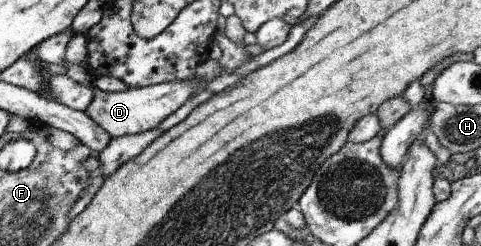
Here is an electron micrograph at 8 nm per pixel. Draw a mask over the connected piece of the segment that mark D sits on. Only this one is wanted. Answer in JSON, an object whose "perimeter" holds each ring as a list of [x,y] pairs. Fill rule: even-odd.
{"perimeter":[[[193,76],[187,80],[161,82],[140,88],[129,88],[122,92],[101,92],[92,86],[93,98],[91,98],[91,103],[84,112],[97,126],[101,126],[110,138],[138,134],[156,128],[161,121],[189,100],[191,94],[194,94],[199,87],[206,88],[209,82],[211,80],[205,82]]]}

